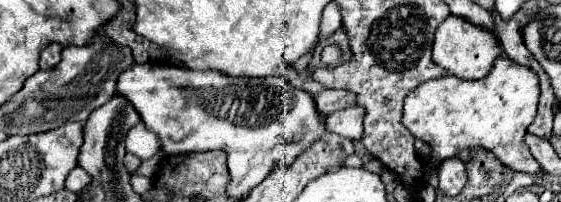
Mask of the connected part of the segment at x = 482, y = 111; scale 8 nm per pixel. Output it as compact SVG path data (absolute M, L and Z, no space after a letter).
M506 56L496 60L490 74L480 80L442 76L418 86L406 96L402 122L416 138L432 146L432 156L436 160L452 158L472 146L482 146L512 170L538 174L540 164L524 142L526 128L536 116L538 96L538 76Z

